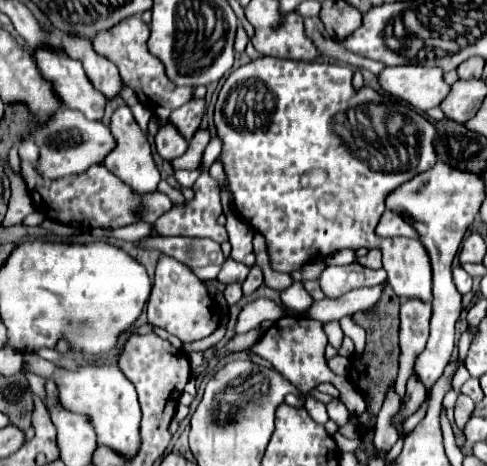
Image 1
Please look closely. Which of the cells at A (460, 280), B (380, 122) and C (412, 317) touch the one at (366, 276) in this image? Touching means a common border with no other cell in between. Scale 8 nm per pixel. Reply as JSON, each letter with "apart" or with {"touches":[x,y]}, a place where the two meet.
{"A":"apart","B":{"touches":[386,274]},"C":"apart"}

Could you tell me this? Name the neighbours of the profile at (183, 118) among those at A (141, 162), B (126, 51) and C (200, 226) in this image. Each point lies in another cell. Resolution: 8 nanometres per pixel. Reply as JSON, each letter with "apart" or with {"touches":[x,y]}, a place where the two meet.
{"A":"apart","B":{"touches":[178,107]},"C":"apart"}

